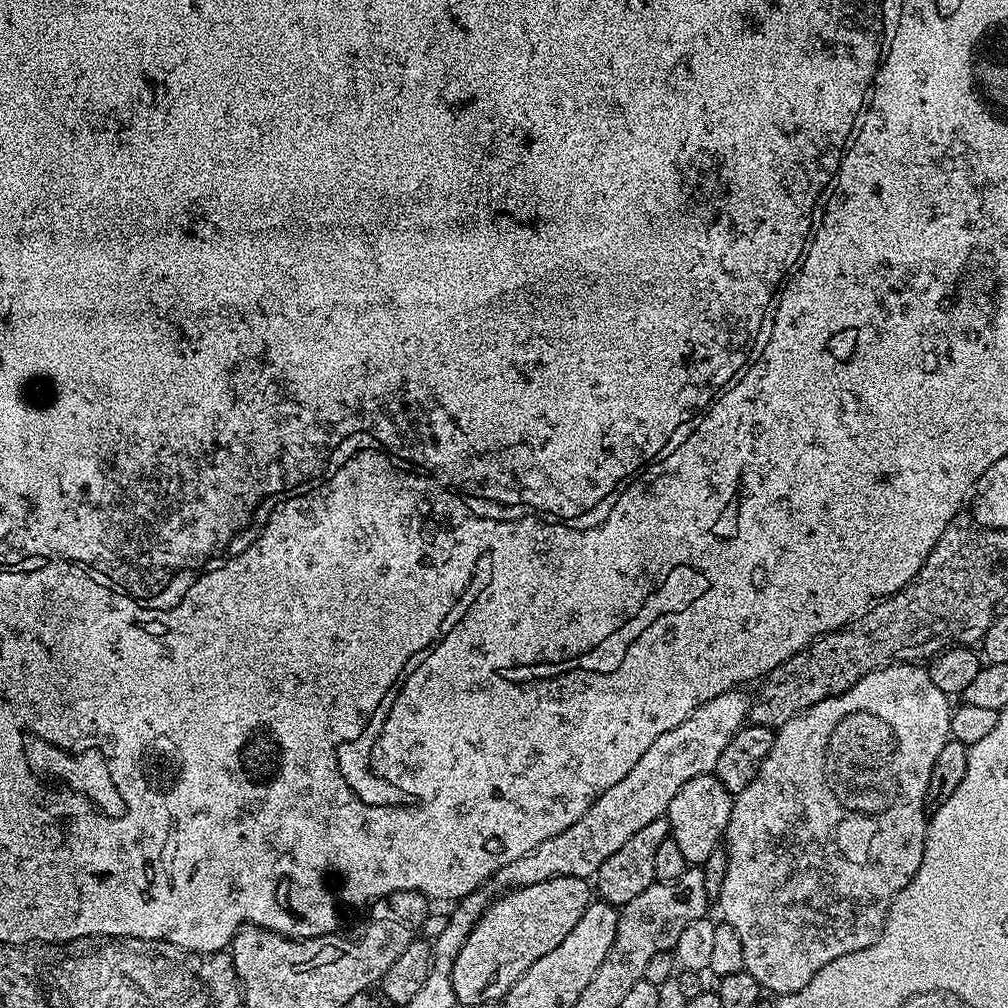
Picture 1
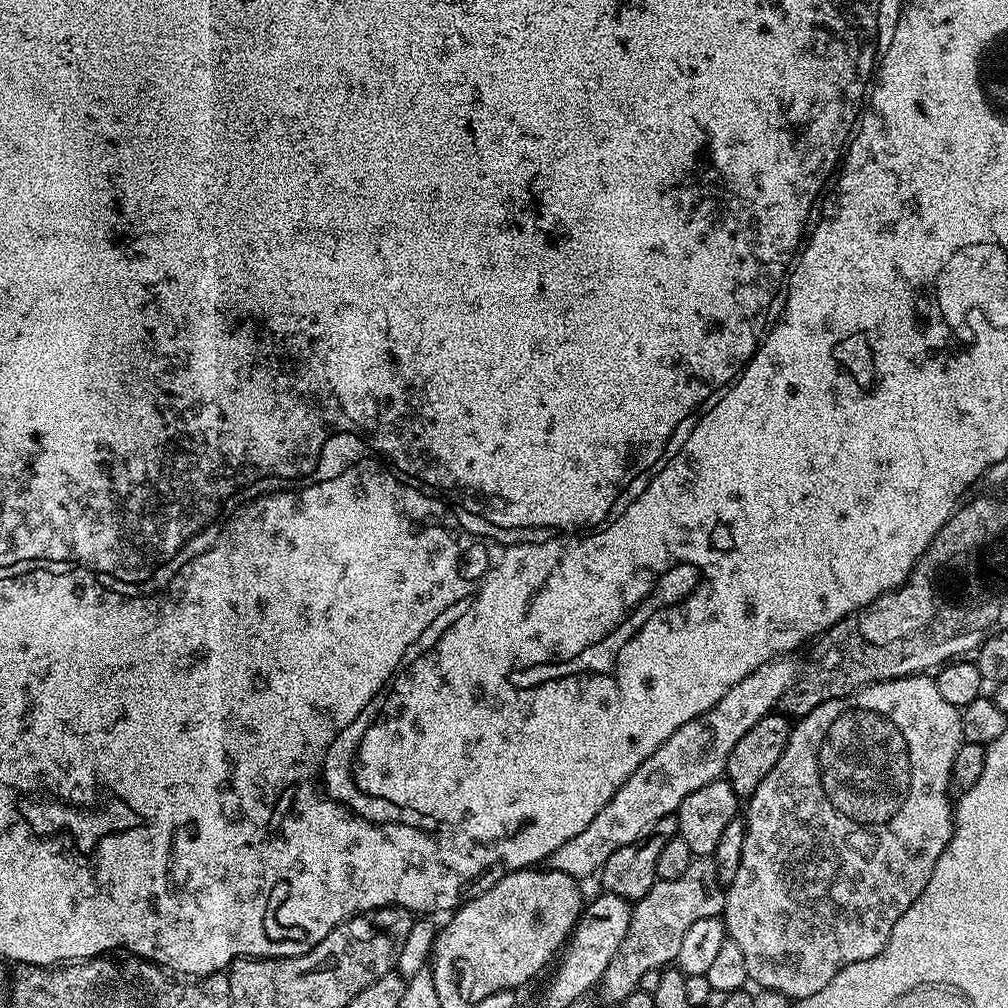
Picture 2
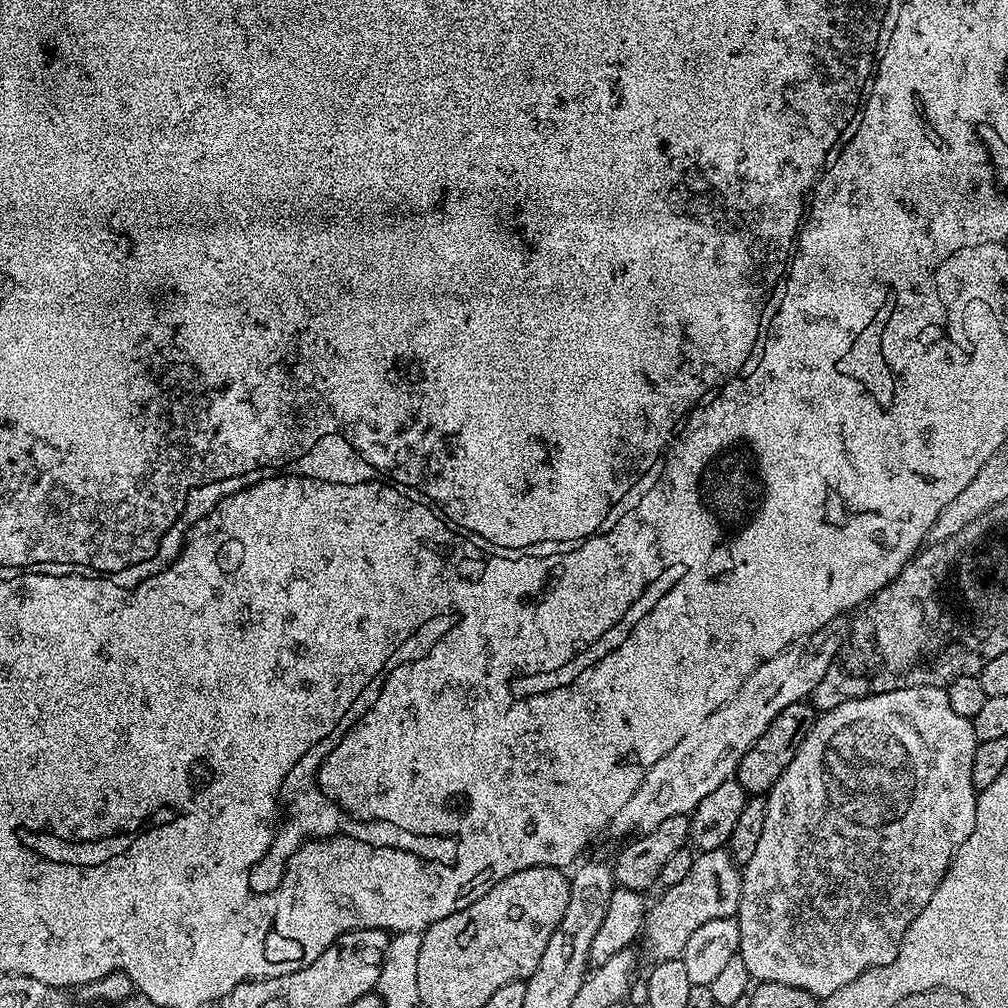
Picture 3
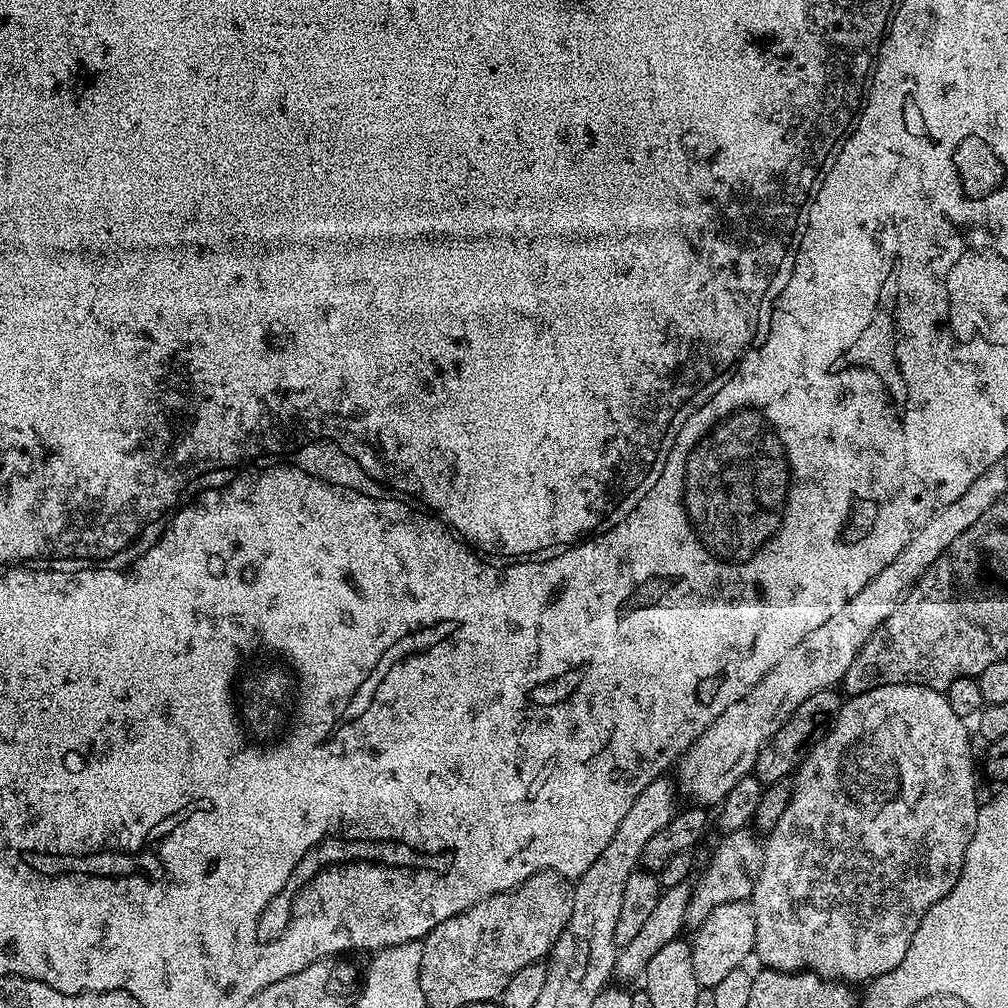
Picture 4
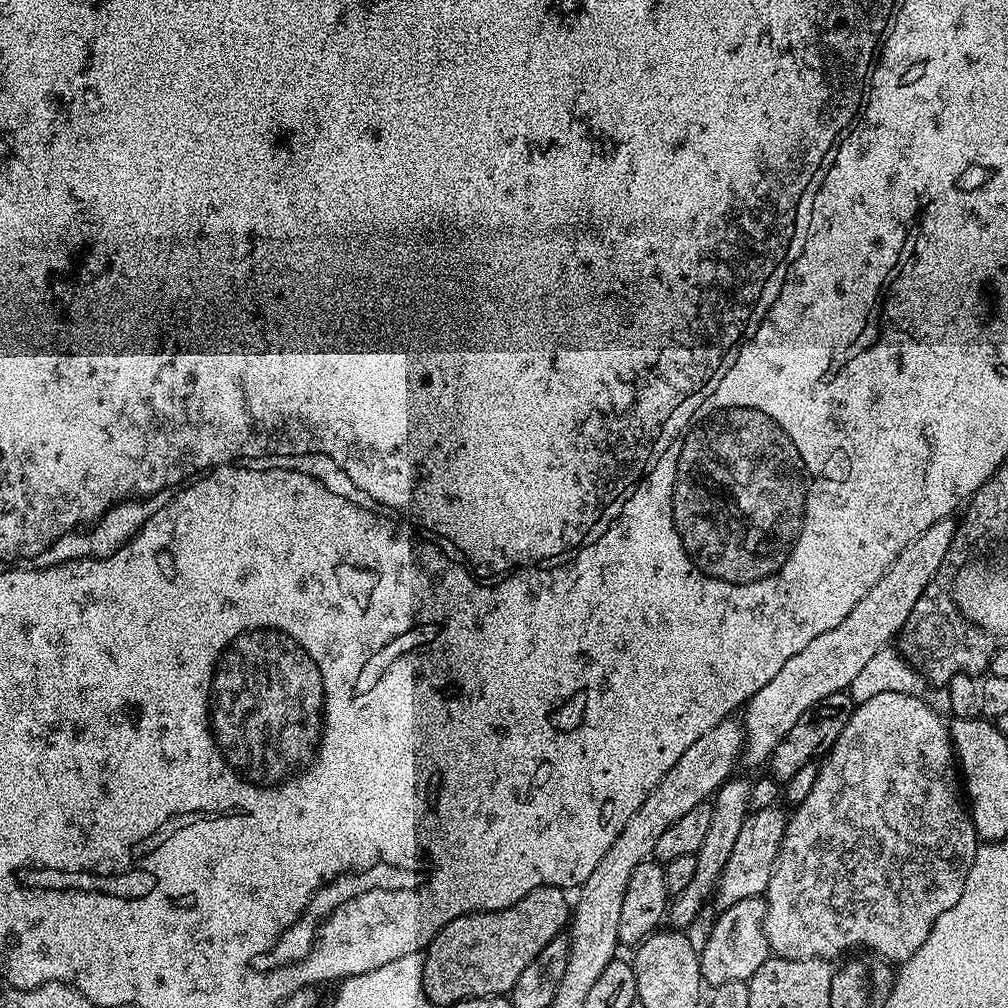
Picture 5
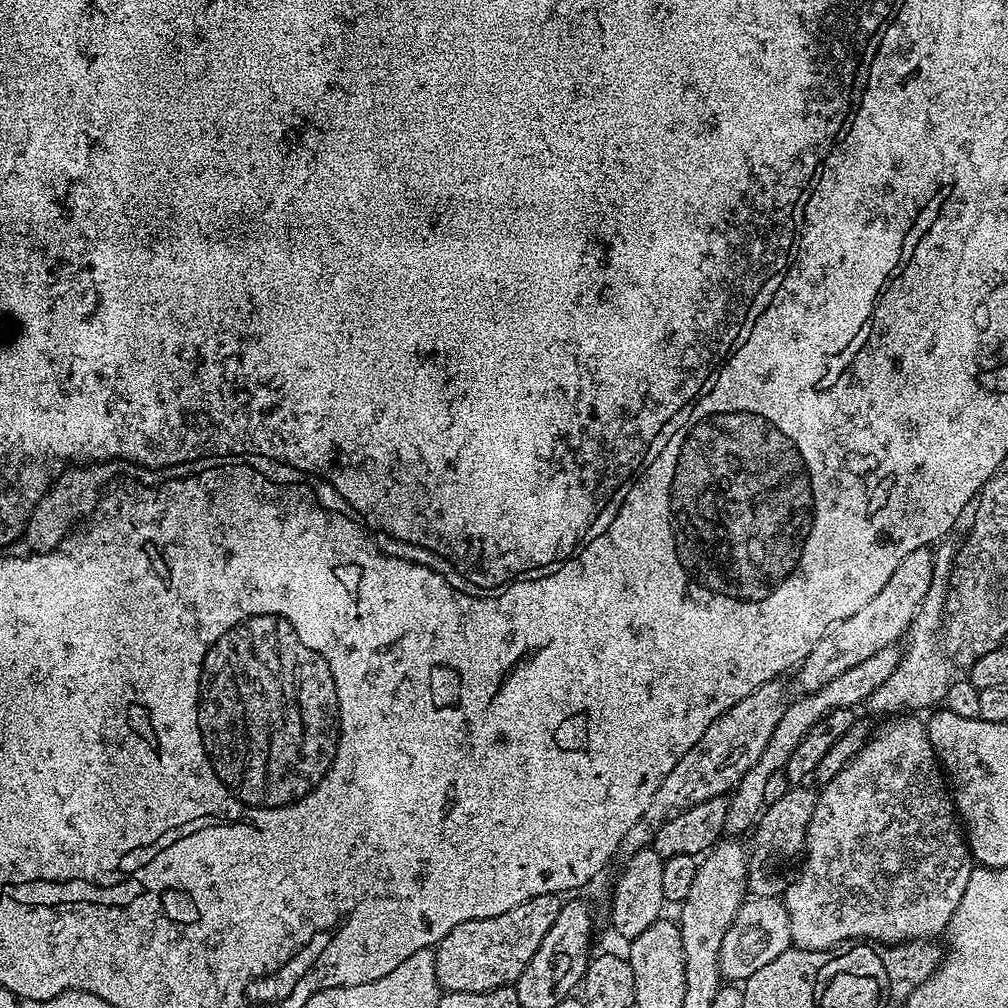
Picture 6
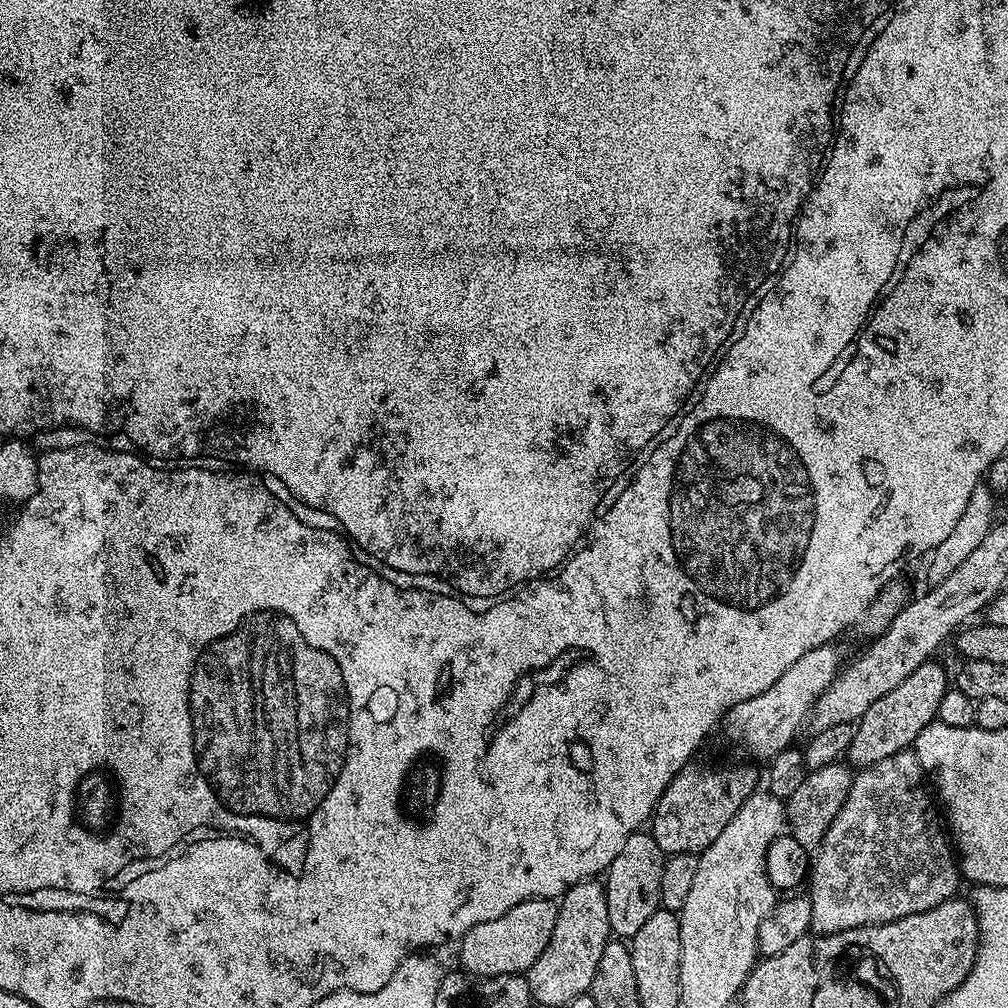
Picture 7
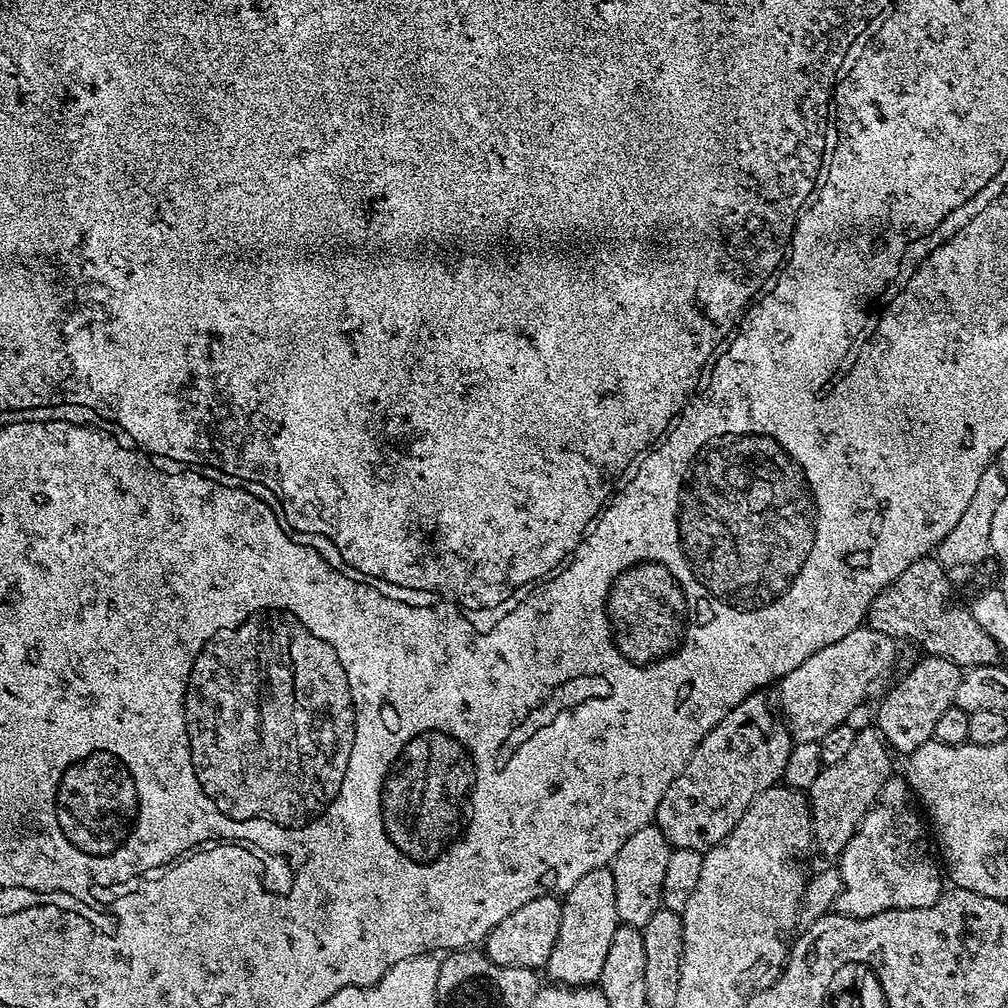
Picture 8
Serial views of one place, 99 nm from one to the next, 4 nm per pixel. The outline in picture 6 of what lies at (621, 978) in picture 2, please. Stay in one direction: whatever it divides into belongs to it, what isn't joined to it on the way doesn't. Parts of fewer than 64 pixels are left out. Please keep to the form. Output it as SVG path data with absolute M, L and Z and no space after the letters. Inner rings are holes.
M792 786L789 787L778 802L767 805L754 827L756 845L750 848L748 858L748 892L752 896L780 896L781 885L776 885L776 864L772 859L775 856L799 857L804 851L806 830L810 818L814 814L814 806L818 795L815 787Z

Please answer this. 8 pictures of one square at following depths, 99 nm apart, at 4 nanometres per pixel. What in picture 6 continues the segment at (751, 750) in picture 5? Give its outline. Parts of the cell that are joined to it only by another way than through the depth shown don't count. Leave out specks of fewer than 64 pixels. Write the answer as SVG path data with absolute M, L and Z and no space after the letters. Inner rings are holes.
M919 548L914 550L914 554L902 558L898 570L890 574L890 582L886 582L886 586L882 586L882 590L878 590L878 594L870 598L870 602L866 602L858 614L850 614L850 618L837 624L827 636L822 637L818 646L814 646L814 650L810 650L808 657L798 665L803 691L817 691L843 671L858 666L884 647L895 645L910 626L922 598L926 598L931 581L932 552L928 548Z

